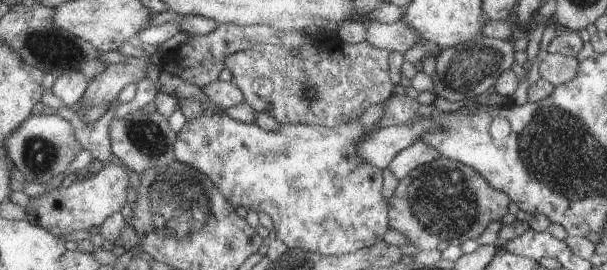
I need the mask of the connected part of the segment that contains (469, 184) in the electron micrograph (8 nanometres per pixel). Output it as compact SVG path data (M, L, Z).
M440 156L413 168L398 181L396 188L387 198L390 209L387 212L387 221L390 229L401 232L418 251L432 248L442 251L450 244L460 246L468 239L476 239L490 222L500 221L500 218L508 212L506 206L509 202L507 193L493 189L475 169Z

